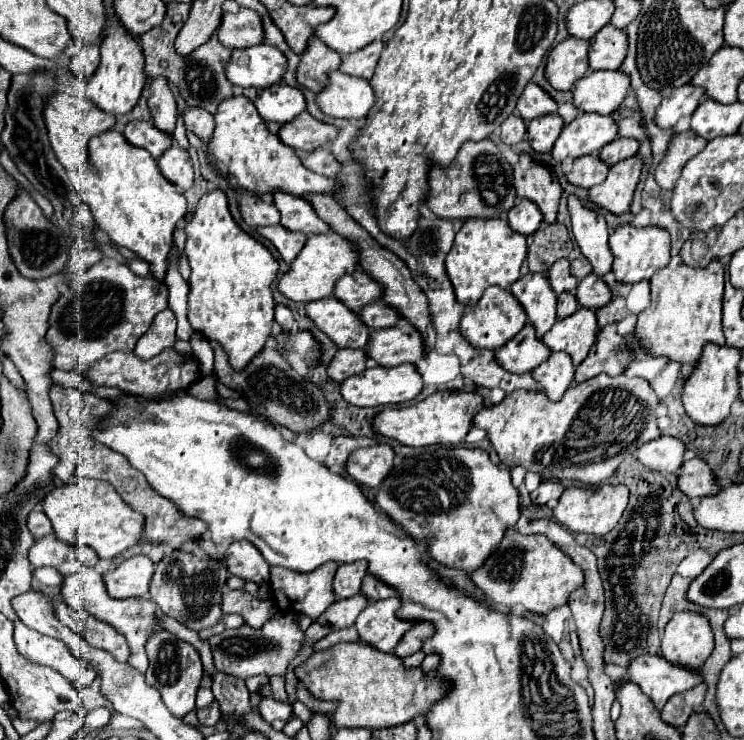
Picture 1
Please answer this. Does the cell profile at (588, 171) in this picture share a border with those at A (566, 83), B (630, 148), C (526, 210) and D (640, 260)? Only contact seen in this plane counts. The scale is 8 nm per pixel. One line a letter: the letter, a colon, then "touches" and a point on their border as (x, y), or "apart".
A: apart
B: touches (601, 160)
C: apart
D: apart

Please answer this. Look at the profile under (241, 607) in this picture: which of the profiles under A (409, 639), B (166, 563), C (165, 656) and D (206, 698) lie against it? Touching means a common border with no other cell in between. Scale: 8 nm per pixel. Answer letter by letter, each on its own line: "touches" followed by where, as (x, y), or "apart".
A: apart
B: touches (220, 602)
C: apart
D: apart

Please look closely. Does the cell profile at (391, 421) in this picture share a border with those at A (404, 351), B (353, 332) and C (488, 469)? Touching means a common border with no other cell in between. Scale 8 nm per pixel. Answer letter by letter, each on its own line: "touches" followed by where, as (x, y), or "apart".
A: apart
B: apart
C: touches (443, 445)

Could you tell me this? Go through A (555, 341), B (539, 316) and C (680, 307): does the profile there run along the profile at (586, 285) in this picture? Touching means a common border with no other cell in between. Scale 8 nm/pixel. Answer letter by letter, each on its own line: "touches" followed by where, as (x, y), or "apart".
A: touches (586, 307)
B: apart
C: apart

